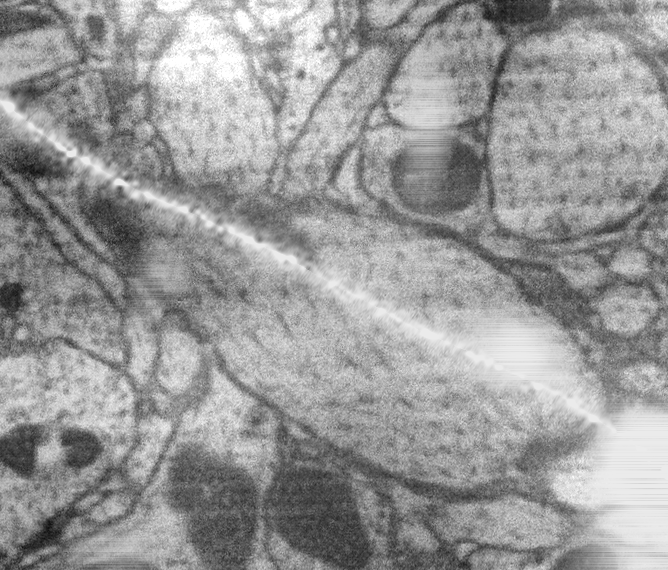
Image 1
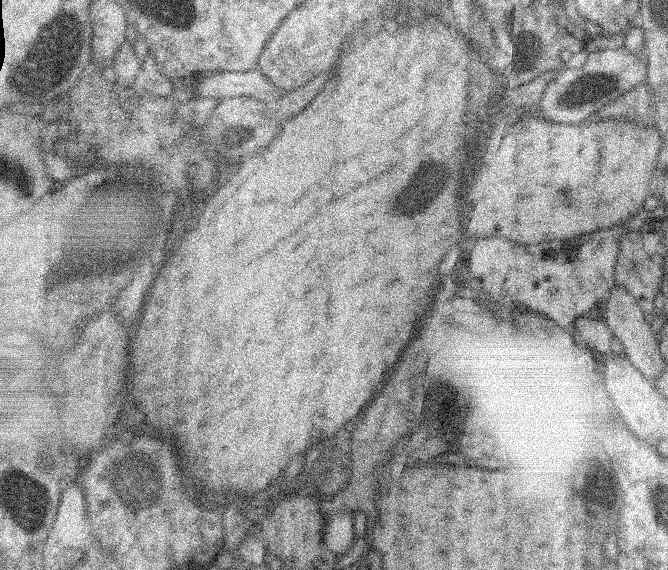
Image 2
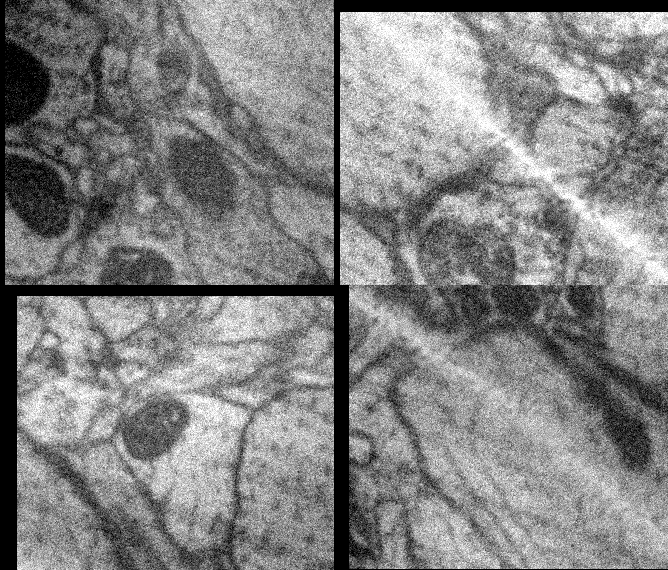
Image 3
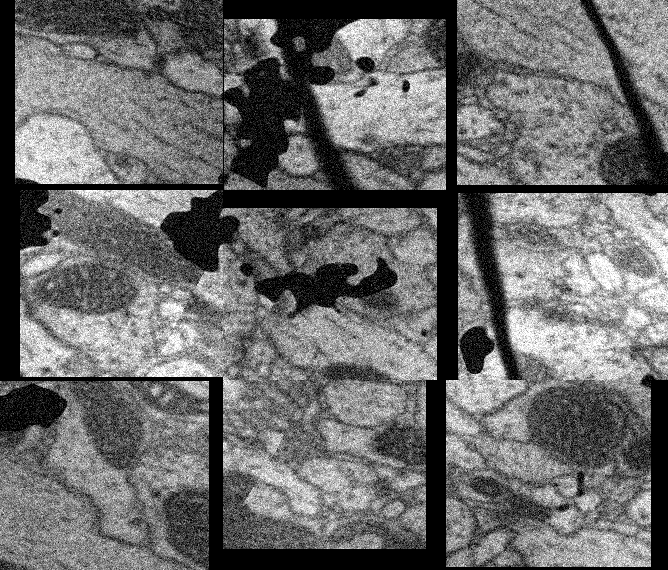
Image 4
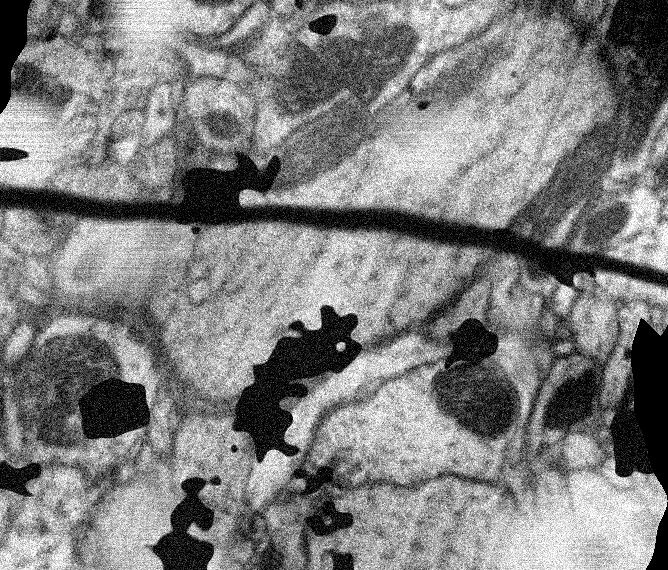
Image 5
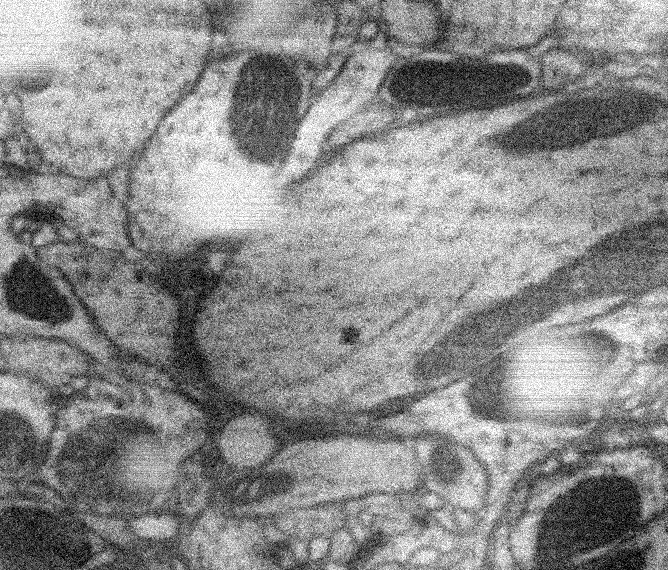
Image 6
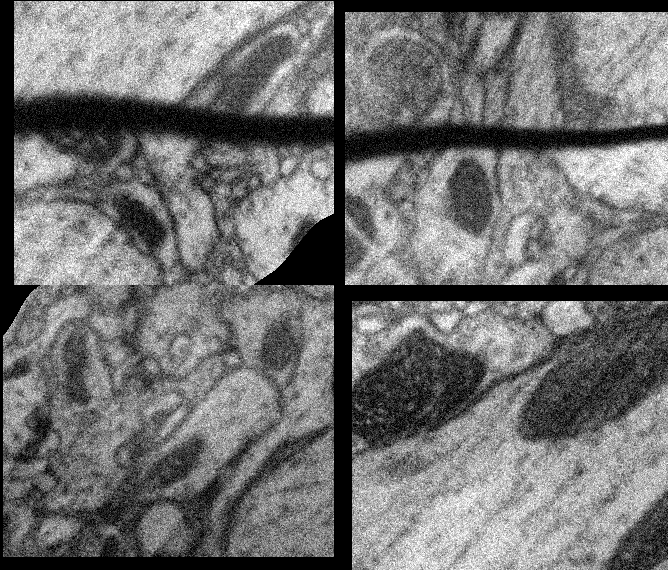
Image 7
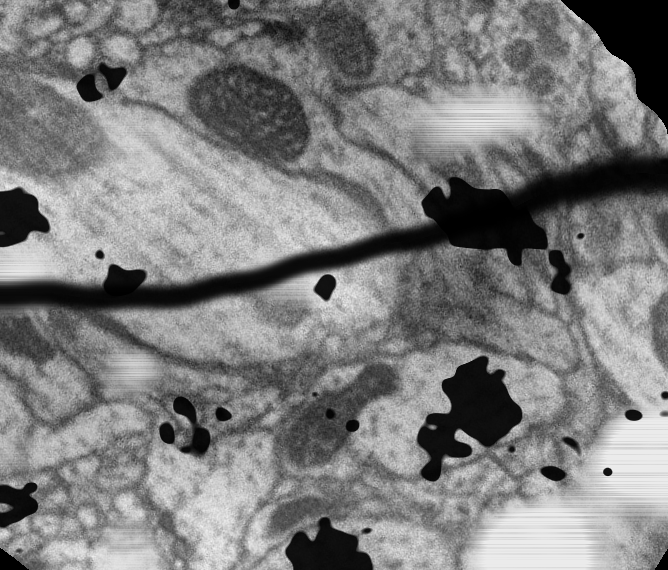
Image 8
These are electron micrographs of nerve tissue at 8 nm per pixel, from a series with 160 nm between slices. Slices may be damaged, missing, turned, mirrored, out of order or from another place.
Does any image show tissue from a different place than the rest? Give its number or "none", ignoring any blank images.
4

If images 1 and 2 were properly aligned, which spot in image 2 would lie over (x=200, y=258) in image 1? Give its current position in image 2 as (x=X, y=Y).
(x=369, y=148)

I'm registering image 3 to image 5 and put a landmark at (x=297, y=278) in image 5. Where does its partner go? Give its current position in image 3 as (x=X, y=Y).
(x=359, y=30)

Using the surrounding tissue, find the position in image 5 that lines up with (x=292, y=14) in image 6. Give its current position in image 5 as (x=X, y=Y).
(x=554, y=411)

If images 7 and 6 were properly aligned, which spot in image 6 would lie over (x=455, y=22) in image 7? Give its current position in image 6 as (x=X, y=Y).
(x=196, y=461)

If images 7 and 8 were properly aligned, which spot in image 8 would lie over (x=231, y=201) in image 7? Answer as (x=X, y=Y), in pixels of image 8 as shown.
(x=164, y=558)

